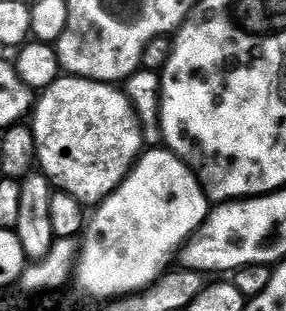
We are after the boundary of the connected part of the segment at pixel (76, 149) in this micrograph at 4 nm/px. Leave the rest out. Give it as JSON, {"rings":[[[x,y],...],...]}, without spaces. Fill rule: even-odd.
{"rings":[[[56,79],[54,85],[46,88],[35,100],[30,126],[36,138],[36,161],[39,170],[53,188],[70,193],[70,197],[85,205],[103,203],[136,166],[145,146],[144,132],[140,130],[140,118],[128,96],[119,86],[99,83],[93,79]]]}

